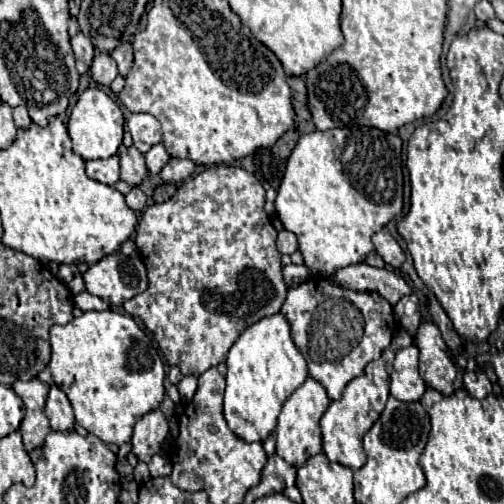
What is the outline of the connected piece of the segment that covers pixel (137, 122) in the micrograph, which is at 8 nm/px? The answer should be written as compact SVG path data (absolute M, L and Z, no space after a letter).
M132 114L130 120L126 122L134 146L144 154L148 152L154 144L158 144L162 140L162 132L160 132L160 122L152 116L152 114Z

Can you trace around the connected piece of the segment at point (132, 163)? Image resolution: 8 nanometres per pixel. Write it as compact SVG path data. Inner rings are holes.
M134 146L122 148L118 156L120 156L120 180L128 182L130 186L140 186L148 174L144 156Z

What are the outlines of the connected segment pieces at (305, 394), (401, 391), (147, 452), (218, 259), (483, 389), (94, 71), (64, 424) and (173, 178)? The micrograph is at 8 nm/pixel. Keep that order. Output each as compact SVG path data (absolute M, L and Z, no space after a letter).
M306 378L306 382L294 390L294 394L284 402L282 412L278 416L276 426L276 454L282 456L292 466L302 466L312 454L322 452L322 432L320 432L320 418L330 406L326 390L314 380Z
M412 344L394 358L390 394L402 402L416 402L426 392L426 384L418 374L418 348Z
M152 410L142 416L134 426L132 436L132 452L138 460L150 462L154 454L158 454L164 438L168 434L168 422L160 410Z
M222 164L208 168L182 184L170 200L152 204L136 226L136 244L148 268L150 286L146 292L128 300L124 310L146 324L166 362L178 366L184 376L200 376L210 366L224 362L242 330L260 318L278 314L286 298L280 252L276 250L276 230L264 212L264 188L254 174L238 166Z
M466 372L464 374L464 390L468 390L468 394L472 394L476 400L482 400L490 394L492 384L484 372Z
M106 52L96 54L92 68L90 68L90 76L102 86L110 86L110 82L118 76L118 68L116 68L116 62L112 60L112 56Z
M50 386L50 394L46 400L46 416L50 420L50 428L56 432L74 430L74 412L66 398L66 394L58 386Z
M171 158L162 168L160 178L162 178L164 182L181 182L194 173L195 167L195 164L191 160Z

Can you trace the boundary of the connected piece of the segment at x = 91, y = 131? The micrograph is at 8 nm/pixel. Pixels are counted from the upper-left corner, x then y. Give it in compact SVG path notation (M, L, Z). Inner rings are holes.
M88 88L80 94L78 102L72 108L72 114L68 120L68 134L72 138L74 152L84 160L110 158L118 152L118 146L122 144L124 116L118 104L102 88Z

